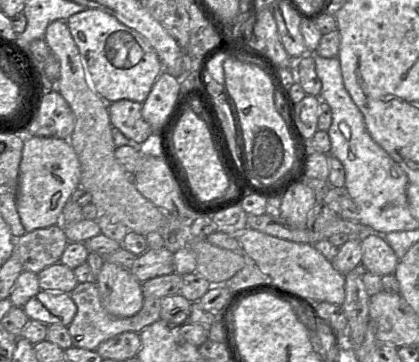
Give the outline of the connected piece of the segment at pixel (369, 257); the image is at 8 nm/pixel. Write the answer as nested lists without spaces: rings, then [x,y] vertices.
[[[366,234],[361,238],[361,248],[361,273],[368,271],[380,277],[395,273],[399,259],[380,235]]]

